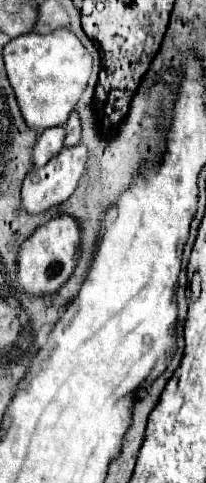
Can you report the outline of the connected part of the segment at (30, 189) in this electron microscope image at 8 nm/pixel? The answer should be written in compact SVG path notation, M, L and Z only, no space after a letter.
M77 144L71 148L63 148L53 160L49 160L49 164L41 166L41 168L33 168L21 188L21 204L29 214L39 214L45 212L53 206L59 206L61 202L65 202L77 188L83 172L87 168L87 146Z

